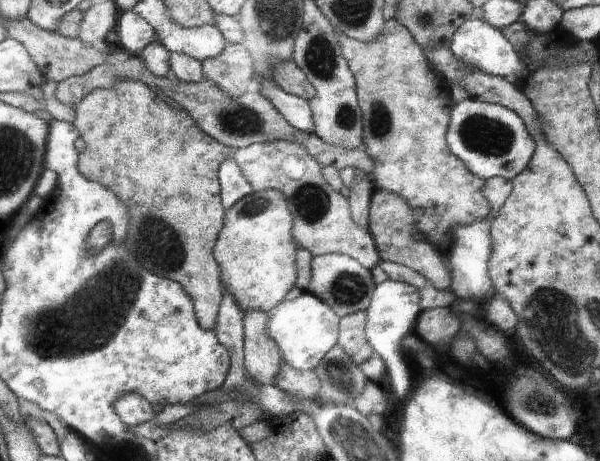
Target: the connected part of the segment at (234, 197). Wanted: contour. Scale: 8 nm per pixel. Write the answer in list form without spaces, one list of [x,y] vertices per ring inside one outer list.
[[[232,156],[221,164],[219,176],[221,176],[221,194],[225,194],[225,208],[229,208],[231,204],[254,191]]]

